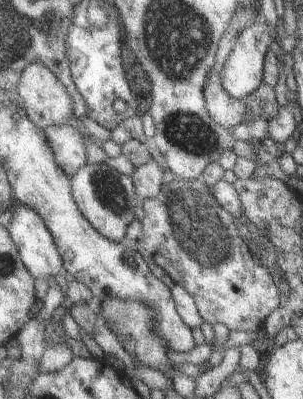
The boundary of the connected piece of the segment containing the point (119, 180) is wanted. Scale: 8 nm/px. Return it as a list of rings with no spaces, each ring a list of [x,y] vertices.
[[[105,163],[86,164],[71,177],[71,186],[80,211],[110,241],[125,243],[126,231],[134,221],[134,209],[140,202],[133,176],[124,175]]]

